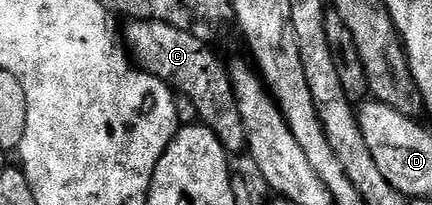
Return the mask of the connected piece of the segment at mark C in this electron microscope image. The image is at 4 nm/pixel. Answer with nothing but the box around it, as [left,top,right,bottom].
[122,19,245,153]

